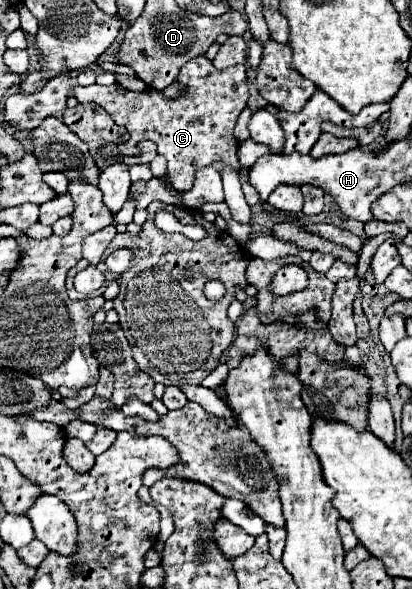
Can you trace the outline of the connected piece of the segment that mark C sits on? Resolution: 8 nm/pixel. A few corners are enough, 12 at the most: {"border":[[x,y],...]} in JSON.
{"border":[[243,64],[181,68],[177,98],[119,84],[75,86],[131,144],[151,140],[179,192],[197,170],[241,168]]}

